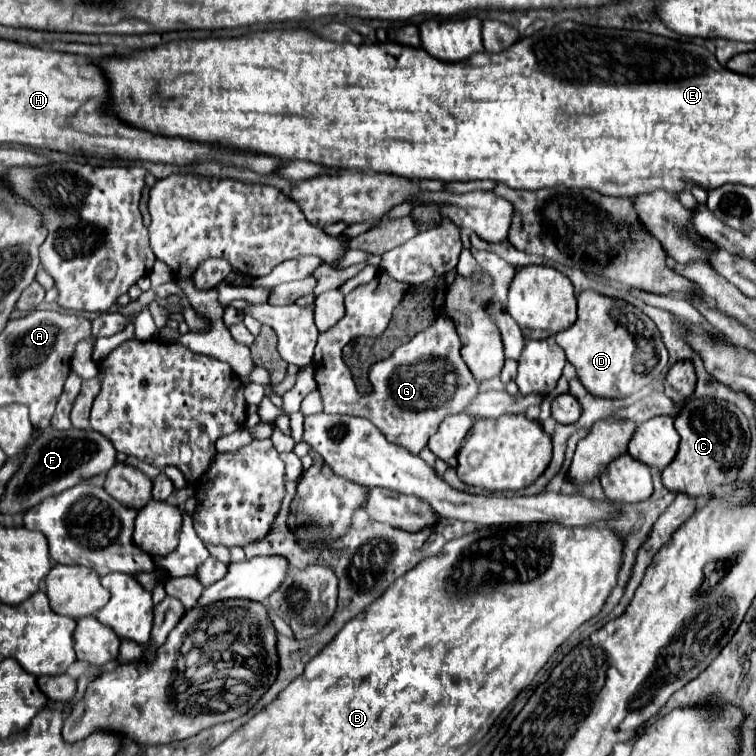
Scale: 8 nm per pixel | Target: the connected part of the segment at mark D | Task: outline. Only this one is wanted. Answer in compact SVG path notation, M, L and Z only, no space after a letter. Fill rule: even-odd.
M582 291L578 295L578 319L568 329L556 335L568 361L576 367L580 383L598 397L628 397L636 393L642 383L634 373L634 353L638 349L636 335L630 329L638 327L638 317L646 317L634 305L604 297L596 291Z

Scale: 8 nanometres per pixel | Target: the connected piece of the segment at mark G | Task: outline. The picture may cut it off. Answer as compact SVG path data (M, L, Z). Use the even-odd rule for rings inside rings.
M378 273L370 283L348 293L344 317L318 337L314 371L324 413L364 417L372 421L388 441L406 447L412 451L412 455L418 455L426 447L428 439L438 431L444 417L462 413L466 405L478 395L478 383L472 379L472 373L460 357L460 341L454 323L446 315L438 315L430 329L420 331L408 345L398 347L388 359L374 363L370 367L370 383L374 387L370 395L364 395L356 389L351 371L342 361L342 347L350 339L378 337L386 331L392 311L400 303L406 289L408 285L394 281L386 273Z

